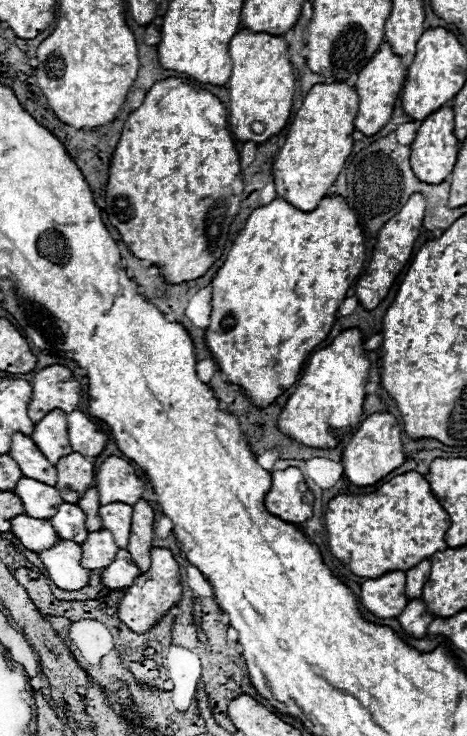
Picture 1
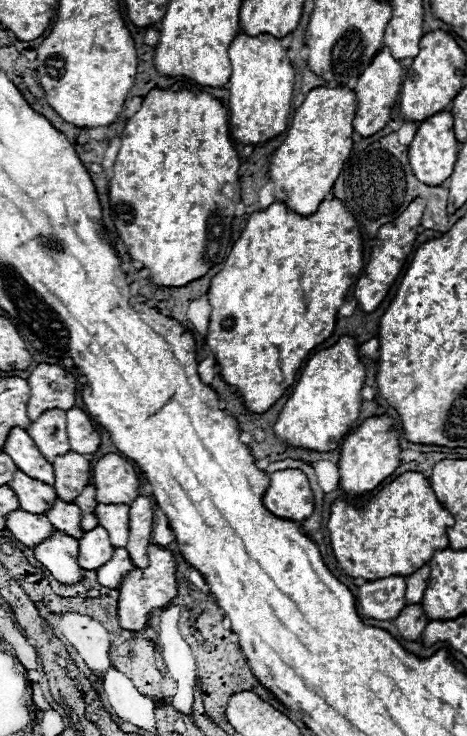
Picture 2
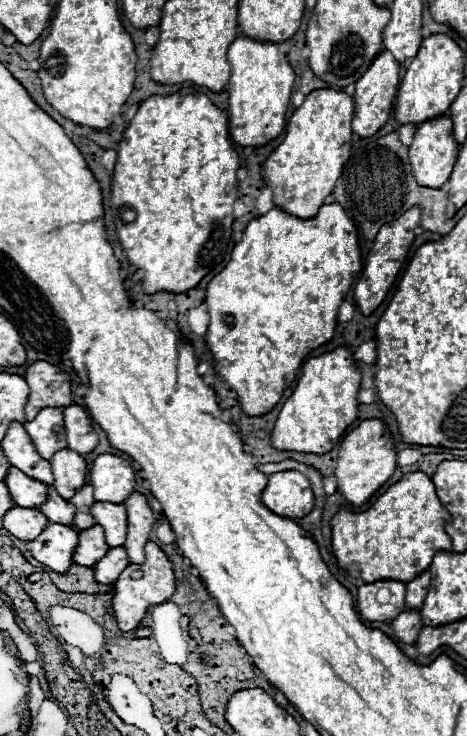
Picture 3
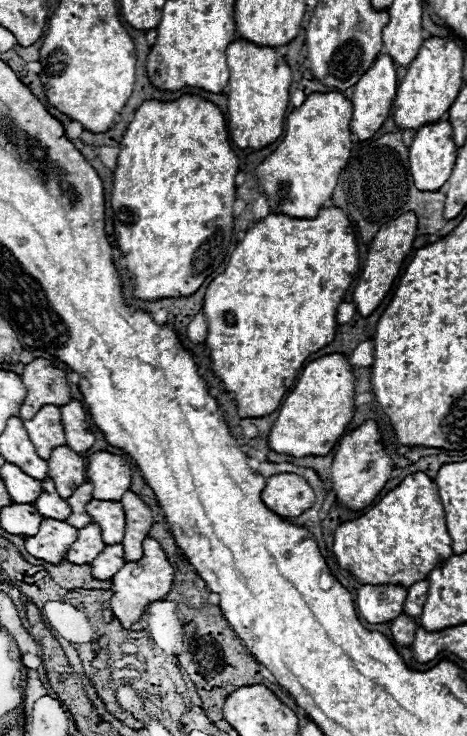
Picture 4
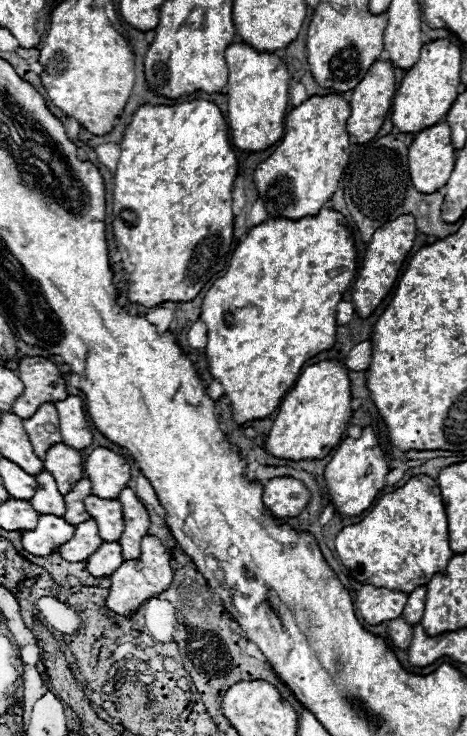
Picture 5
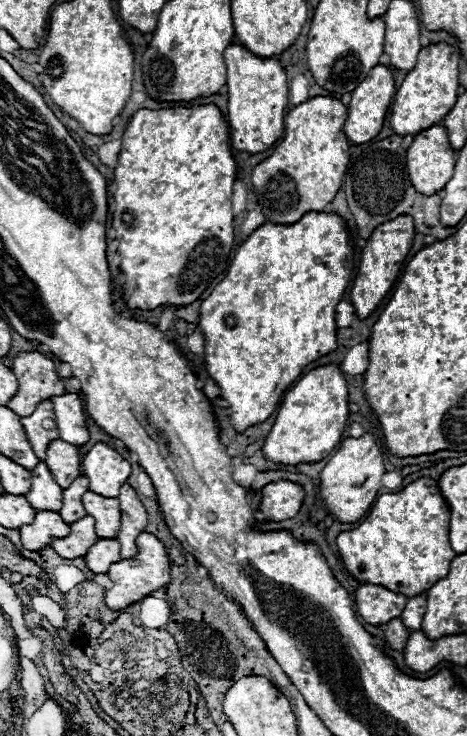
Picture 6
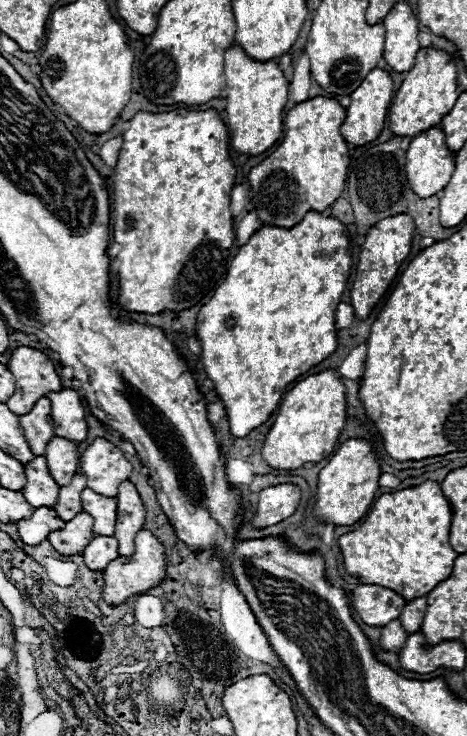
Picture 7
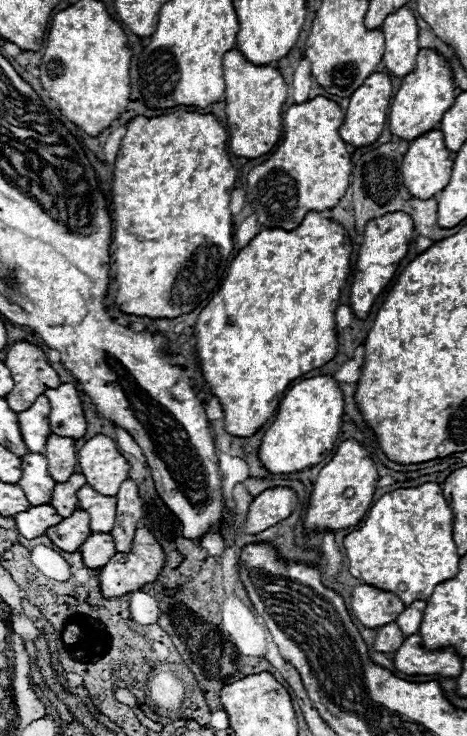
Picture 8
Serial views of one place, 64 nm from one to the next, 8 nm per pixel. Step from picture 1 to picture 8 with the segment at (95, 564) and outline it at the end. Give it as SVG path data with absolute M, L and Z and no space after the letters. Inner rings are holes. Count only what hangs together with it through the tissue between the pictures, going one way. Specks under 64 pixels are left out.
M84 510L72 512L72 516L62 518L60 524L46 530L46 536L64 552L76 552L90 534L90 516Z

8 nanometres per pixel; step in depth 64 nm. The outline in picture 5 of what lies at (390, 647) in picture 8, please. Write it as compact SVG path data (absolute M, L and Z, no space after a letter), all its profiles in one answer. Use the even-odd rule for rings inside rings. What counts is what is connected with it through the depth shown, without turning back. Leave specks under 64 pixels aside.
M396 618L388 622L388 636L396 648L406 650L412 640L412 626L406 624L404 618Z

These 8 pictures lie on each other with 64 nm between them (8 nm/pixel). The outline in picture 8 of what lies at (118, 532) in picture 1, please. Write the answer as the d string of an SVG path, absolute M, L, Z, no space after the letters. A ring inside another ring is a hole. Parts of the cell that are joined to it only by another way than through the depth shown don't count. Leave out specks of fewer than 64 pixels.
M84 484L78 492L80 508L90 514L90 530L92 532L110 532L116 518L116 498L102 496L92 486Z

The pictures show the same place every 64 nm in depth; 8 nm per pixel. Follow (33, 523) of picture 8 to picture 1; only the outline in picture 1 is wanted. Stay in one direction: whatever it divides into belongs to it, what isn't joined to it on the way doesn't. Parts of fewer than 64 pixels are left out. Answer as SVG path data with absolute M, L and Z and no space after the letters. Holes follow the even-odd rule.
M58 538L58 542L52 548L38 552L38 558L46 566L48 576L62 590L80 590L88 584L90 570L80 566L82 550L76 542Z

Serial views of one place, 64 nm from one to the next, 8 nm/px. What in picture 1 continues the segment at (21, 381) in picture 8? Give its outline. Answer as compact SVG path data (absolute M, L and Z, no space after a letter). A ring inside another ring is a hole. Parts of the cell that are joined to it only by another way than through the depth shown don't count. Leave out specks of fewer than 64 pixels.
M46 366L32 378L32 400L28 416L32 422L42 420L50 410L60 408L66 414L76 410L80 400L80 384L64 366Z

